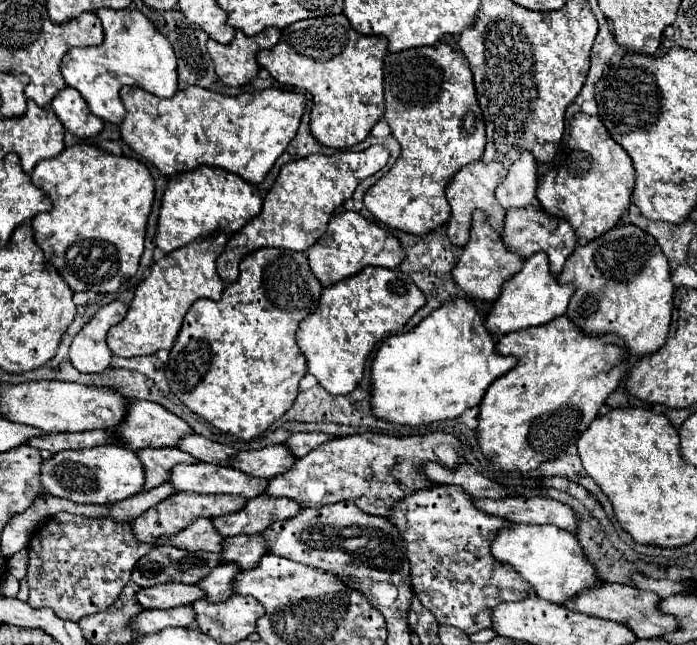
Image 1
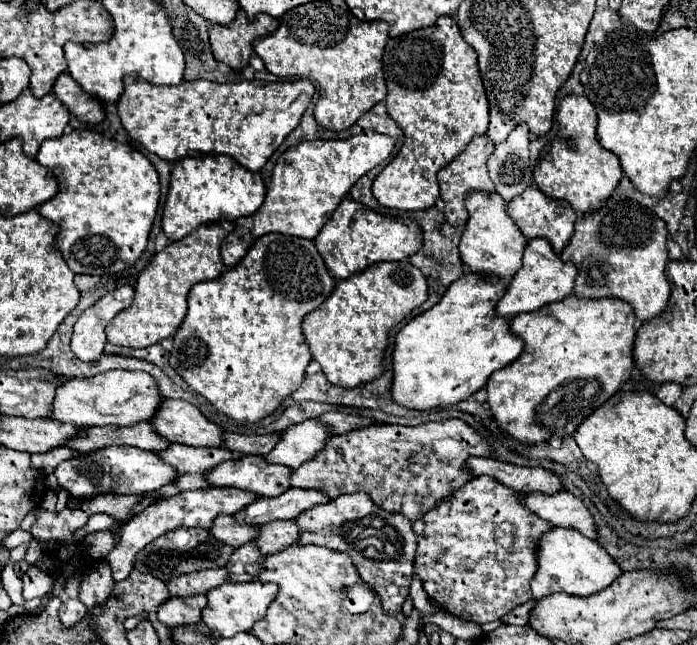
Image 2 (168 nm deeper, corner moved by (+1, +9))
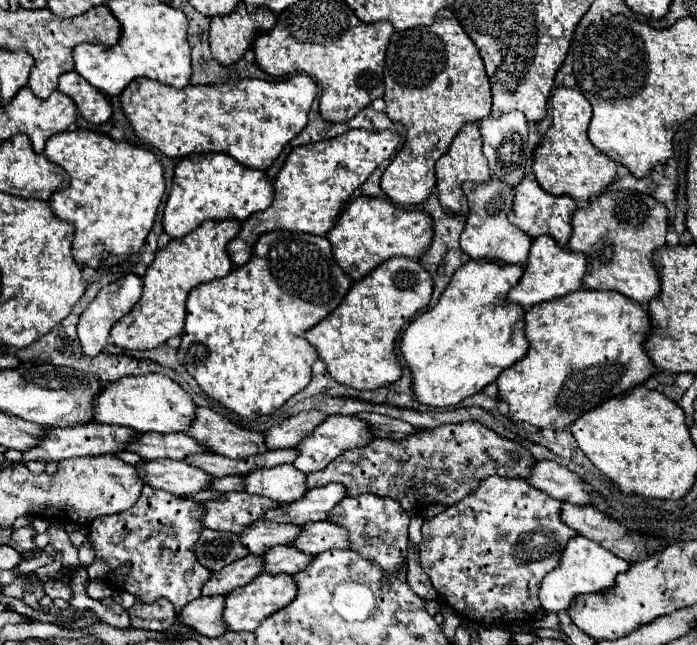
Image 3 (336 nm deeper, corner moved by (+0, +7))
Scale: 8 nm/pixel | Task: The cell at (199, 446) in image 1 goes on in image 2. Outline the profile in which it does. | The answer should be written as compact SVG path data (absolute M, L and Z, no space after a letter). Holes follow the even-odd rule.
M225 432L225 448L233 452L243 452L243 454L259 454L267 456L269 450L273 450L275 442L279 442L281 432L277 434L265 434L265 436L239 436L233 432Z

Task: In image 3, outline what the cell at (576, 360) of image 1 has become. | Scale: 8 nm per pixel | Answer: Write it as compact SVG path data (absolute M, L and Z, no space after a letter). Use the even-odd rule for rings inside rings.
M576 290L574 294L568 294L568 296L564 296L564 298L550 300L550 302L546 302L546 304L538 304L538 306L534 306L534 308L530 308L530 310L526 312L526 338L528 338L528 342L530 342L528 354L526 354L520 362L516 362L514 366L506 368L506 370L498 376L498 380L496 380L496 384L498 384L498 398L510 406L508 416L510 416L514 422L526 422L526 424L530 424L530 426L534 426L534 428L538 428L538 430L552 428L552 430L556 430L556 432L558 432L558 430L564 432L564 430L568 430L568 428L572 426L572 422L576 422L582 414L586 414L588 410L600 406L602 402L606 402L606 400L610 400L610 398L614 398L614 396L620 396L622 392L626 392L626 390L630 390L630 388L642 384L642 382L656 370L654 364L650 362L650 358L646 356L644 348L642 348L642 342L644 342L648 330L650 330L650 318L648 318L646 306L640 306L638 302L630 302L630 298L626 298L626 296L622 296L622 294L618 294L618 292L612 292L612 290Z

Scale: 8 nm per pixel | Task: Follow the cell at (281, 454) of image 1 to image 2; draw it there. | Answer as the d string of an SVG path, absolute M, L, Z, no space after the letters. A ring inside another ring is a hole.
M305 420L287 428L277 446L265 458L273 464L283 464L295 470L303 462L313 460L325 448L329 438L329 426L323 426L323 422L317 420Z

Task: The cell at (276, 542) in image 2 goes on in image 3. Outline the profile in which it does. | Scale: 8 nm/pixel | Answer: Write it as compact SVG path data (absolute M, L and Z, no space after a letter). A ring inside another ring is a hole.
M308 522L302 526L302 532L290 542L292 548L304 554L318 554L330 548L348 548L346 530L330 522Z

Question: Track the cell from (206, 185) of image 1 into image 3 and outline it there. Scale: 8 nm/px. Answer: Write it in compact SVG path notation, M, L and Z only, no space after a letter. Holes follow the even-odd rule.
M192 154L176 164L174 184L164 208L164 232L170 238L182 238L206 220L246 220L254 212L272 204L272 182L266 172L252 170L228 154Z

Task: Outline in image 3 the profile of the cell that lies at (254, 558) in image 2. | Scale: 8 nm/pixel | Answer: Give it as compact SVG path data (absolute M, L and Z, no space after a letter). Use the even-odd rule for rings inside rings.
M274 546L268 552L262 554L264 568L262 572L266 574L294 574L300 572L300 568L306 568L310 564L310 554L298 552L296 548L290 546Z

